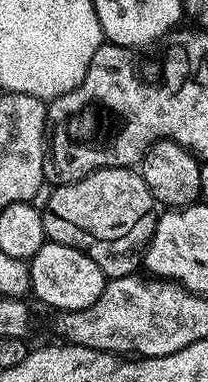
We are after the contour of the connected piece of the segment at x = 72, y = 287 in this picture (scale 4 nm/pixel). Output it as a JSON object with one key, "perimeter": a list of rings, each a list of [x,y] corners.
{"perimeter":[[[49,240],[43,242],[42,247],[34,253],[34,257],[29,259],[28,267],[29,293],[34,293],[44,305],[51,306],[52,309],[58,310],[57,312],[83,310],[96,304],[108,281],[102,269],[84,251]]]}

